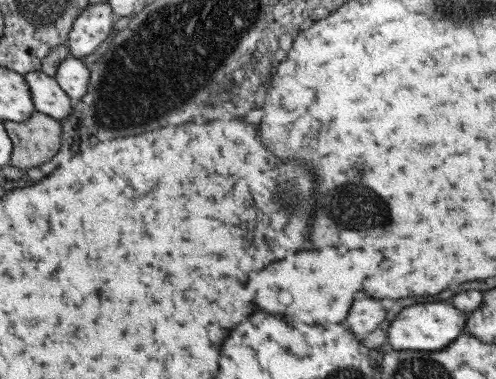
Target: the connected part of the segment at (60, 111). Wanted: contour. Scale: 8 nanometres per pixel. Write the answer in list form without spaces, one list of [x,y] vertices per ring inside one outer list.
[[[41,70],[28,72],[24,76],[26,82],[29,83],[32,101],[38,112],[57,121],[64,120],[72,114],[74,100],[66,95],[54,77],[47,76]]]

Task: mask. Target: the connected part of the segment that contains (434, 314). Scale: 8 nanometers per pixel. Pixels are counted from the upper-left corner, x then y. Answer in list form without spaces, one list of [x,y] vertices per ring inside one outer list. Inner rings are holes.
[[[450,300],[435,301],[430,304],[416,304],[404,308],[398,318],[388,328],[388,338],[392,350],[424,350],[438,351],[446,348],[450,342],[454,342],[458,336],[466,331],[468,312],[460,311],[454,307]],[[410,340],[410,342],[408,342]]]

